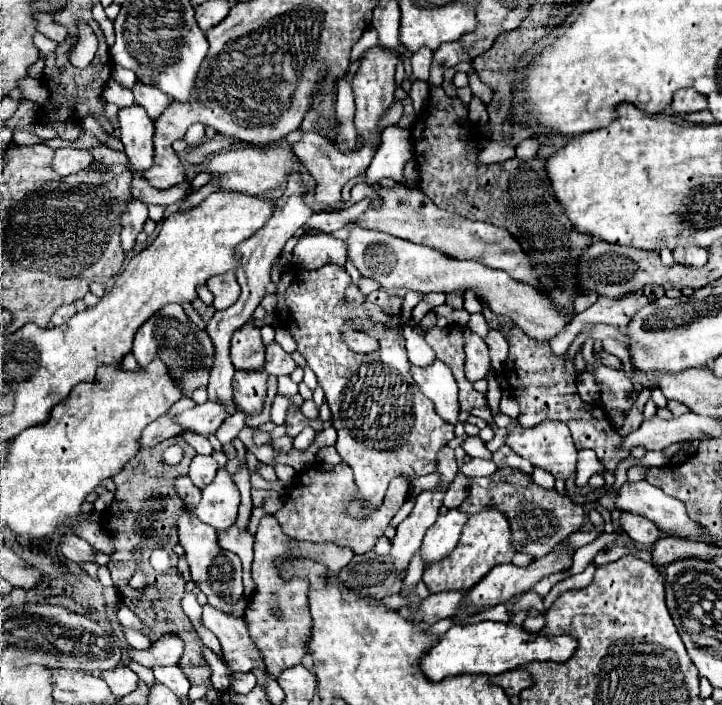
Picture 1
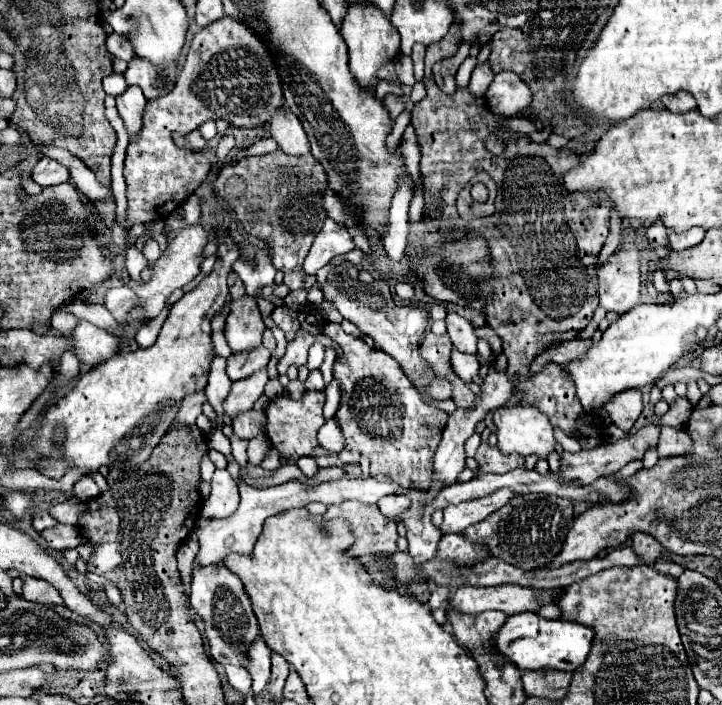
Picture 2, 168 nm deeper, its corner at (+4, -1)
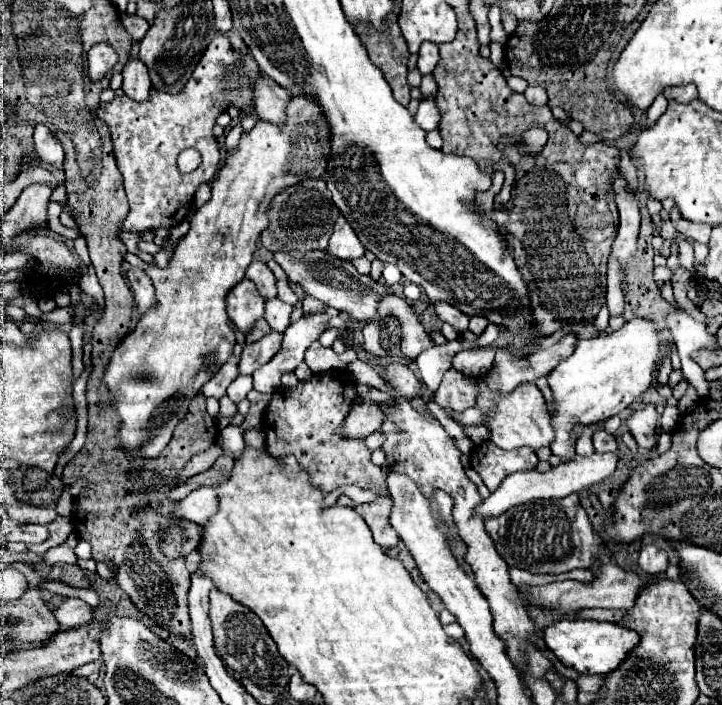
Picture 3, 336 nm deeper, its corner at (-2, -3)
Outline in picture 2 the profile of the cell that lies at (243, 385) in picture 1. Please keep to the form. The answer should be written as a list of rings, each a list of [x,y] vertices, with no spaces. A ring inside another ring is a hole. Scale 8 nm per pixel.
[[[260,345],[254,351],[248,351],[248,353],[232,353],[228,357],[226,373],[232,381],[246,379],[252,373],[264,369],[268,365],[268,361],[270,361],[270,351],[264,345]]]

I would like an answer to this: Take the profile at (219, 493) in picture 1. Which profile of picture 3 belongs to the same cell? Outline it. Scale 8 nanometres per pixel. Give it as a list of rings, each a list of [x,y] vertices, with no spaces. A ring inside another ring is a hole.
[[[228,425],[220,431],[220,437],[218,437],[218,445],[226,451],[232,451],[234,455],[242,453],[242,447],[244,447],[244,439],[242,439],[242,427],[240,425]]]

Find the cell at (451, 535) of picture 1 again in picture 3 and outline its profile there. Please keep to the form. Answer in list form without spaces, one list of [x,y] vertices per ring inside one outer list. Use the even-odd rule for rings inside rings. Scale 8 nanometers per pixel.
[[[594,453],[590,457],[576,455],[572,461],[560,463],[558,467],[552,467],[546,473],[538,473],[538,471],[512,473],[502,481],[502,485],[494,493],[490,493],[490,497],[486,497],[478,505],[476,513],[482,515],[482,517],[494,517],[494,515],[502,515],[504,511],[508,511],[510,507],[514,507],[518,503],[526,503],[526,501],[532,501],[532,499],[552,499],[552,497],[558,499],[558,497],[566,497],[570,493],[578,493],[582,489],[588,489],[594,483],[600,483],[608,475],[612,475],[614,469],[616,469],[616,463],[618,463],[616,453],[604,453],[604,455]]]

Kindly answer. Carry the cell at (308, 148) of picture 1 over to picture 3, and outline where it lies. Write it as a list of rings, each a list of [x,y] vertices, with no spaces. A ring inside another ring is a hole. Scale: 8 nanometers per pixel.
[[[260,75],[252,85],[254,95],[254,111],[260,119],[270,123],[284,123],[286,119],[286,103],[290,101],[290,95],[284,87],[278,87],[274,79],[268,75]]]

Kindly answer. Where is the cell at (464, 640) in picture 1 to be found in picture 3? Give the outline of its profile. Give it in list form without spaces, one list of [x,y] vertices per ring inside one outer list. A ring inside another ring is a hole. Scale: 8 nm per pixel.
[[[560,621],[544,631],[544,641],[548,649],[566,665],[572,667],[584,675],[600,673],[606,675],[618,667],[626,659],[626,655],[638,645],[638,633],[626,627],[620,627],[616,623],[598,623],[598,621]]]

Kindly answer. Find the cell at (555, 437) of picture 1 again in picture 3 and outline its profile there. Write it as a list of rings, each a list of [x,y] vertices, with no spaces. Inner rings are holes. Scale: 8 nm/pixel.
[[[476,377],[476,383],[480,387],[476,407],[490,407],[492,411],[490,419],[486,419],[486,427],[494,445],[498,445],[500,449],[518,449],[526,445],[540,449],[552,443],[554,429],[550,425],[550,415],[546,415],[544,397],[534,383],[522,383],[522,387],[518,387],[518,391],[510,395],[494,395],[494,391],[486,391],[486,383],[482,383],[480,377]]]

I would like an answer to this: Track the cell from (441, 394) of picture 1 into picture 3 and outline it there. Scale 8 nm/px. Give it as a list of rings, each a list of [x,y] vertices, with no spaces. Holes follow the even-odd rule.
[[[278,251],[274,253],[274,261],[286,271],[292,283],[304,289],[306,295],[312,295],[320,299],[324,305],[348,313],[356,321],[372,321],[376,317],[376,299],[382,293],[392,293],[392,289],[384,283],[372,281],[368,275],[360,275],[352,263],[336,259],[326,251],[308,251],[302,259],[294,259],[292,255]]]

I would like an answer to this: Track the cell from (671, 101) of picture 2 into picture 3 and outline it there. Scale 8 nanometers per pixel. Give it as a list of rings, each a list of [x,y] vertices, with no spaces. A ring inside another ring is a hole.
[[[694,83],[690,85],[682,85],[682,87],[666,87],[664,89],[664,97],[668,101],[678,101],[678,103],[688,103],[698,99],[698,91],[694,87]]]

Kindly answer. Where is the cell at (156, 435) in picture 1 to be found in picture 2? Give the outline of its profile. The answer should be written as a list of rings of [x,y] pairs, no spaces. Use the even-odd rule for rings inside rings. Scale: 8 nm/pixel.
[[[204,391],[184,397],[184,401],[182,401],[182,405],[180,405],[180,409],[178,409],[178,413],[176,413],[176,417],[174,417],[174,421],[172,421],[172,425],[170,425],[170,429],[168,429],[168,431],[172,431],[172,429],[174,429],[174,427],[178,427],[178,425],[192,427],[192,425],[194,425],[194,421],[196,421],[196,417],[202,413],[200,405],[202,405],[204,401],[206,401]]]

